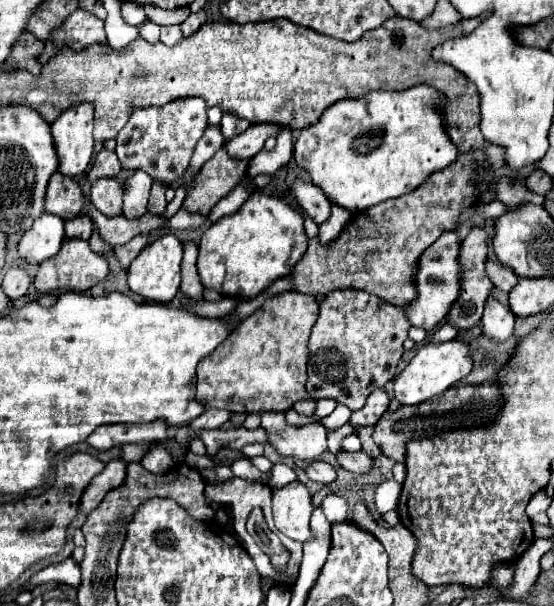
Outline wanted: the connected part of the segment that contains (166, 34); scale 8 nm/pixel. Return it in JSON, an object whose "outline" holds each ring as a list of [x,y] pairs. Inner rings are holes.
{"outline":[[[161,26],[161,42],[167,46],[177,44],[183,38],[179,26]]]}

